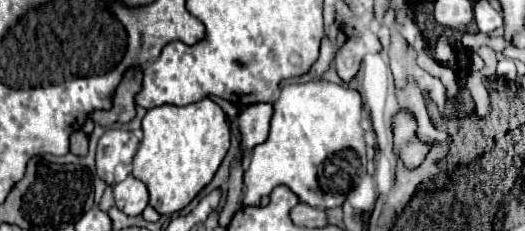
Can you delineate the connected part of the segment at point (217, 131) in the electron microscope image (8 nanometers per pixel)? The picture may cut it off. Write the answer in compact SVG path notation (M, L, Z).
M210 99L190 105L160 105L142 119L144 137L134 157L132 175L146 183L150 205L160 215L172 215L184 209L206 187L220 167L230 147L230 125L224 111Z

